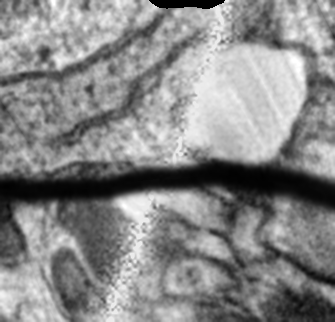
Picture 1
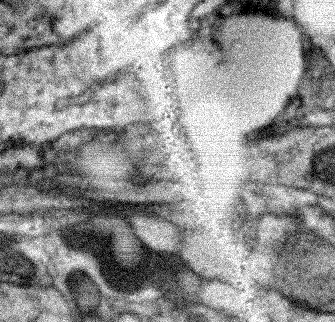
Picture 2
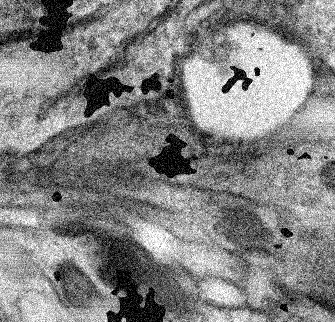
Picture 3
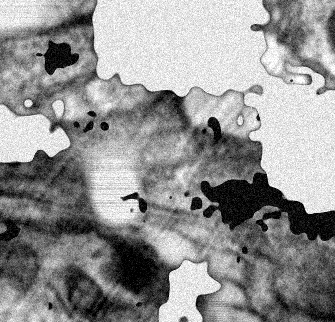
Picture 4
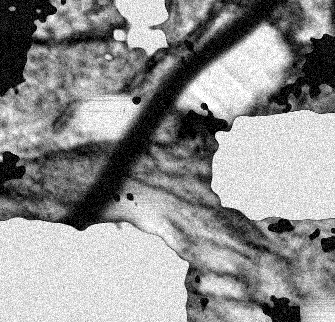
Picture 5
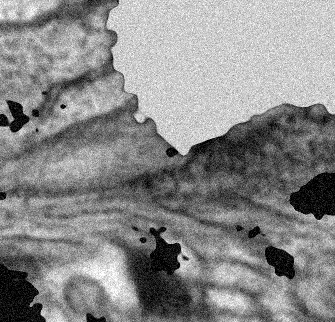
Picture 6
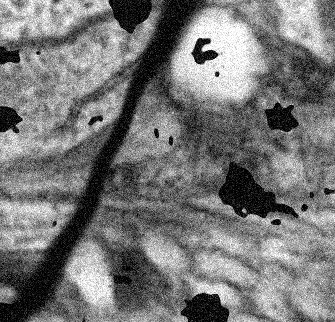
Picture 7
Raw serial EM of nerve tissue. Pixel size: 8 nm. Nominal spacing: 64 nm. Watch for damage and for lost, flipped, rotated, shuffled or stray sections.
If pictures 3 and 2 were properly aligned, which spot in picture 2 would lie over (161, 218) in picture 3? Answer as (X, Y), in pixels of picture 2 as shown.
(169, 216)

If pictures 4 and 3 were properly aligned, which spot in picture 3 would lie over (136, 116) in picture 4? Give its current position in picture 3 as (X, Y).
(138, 108)

